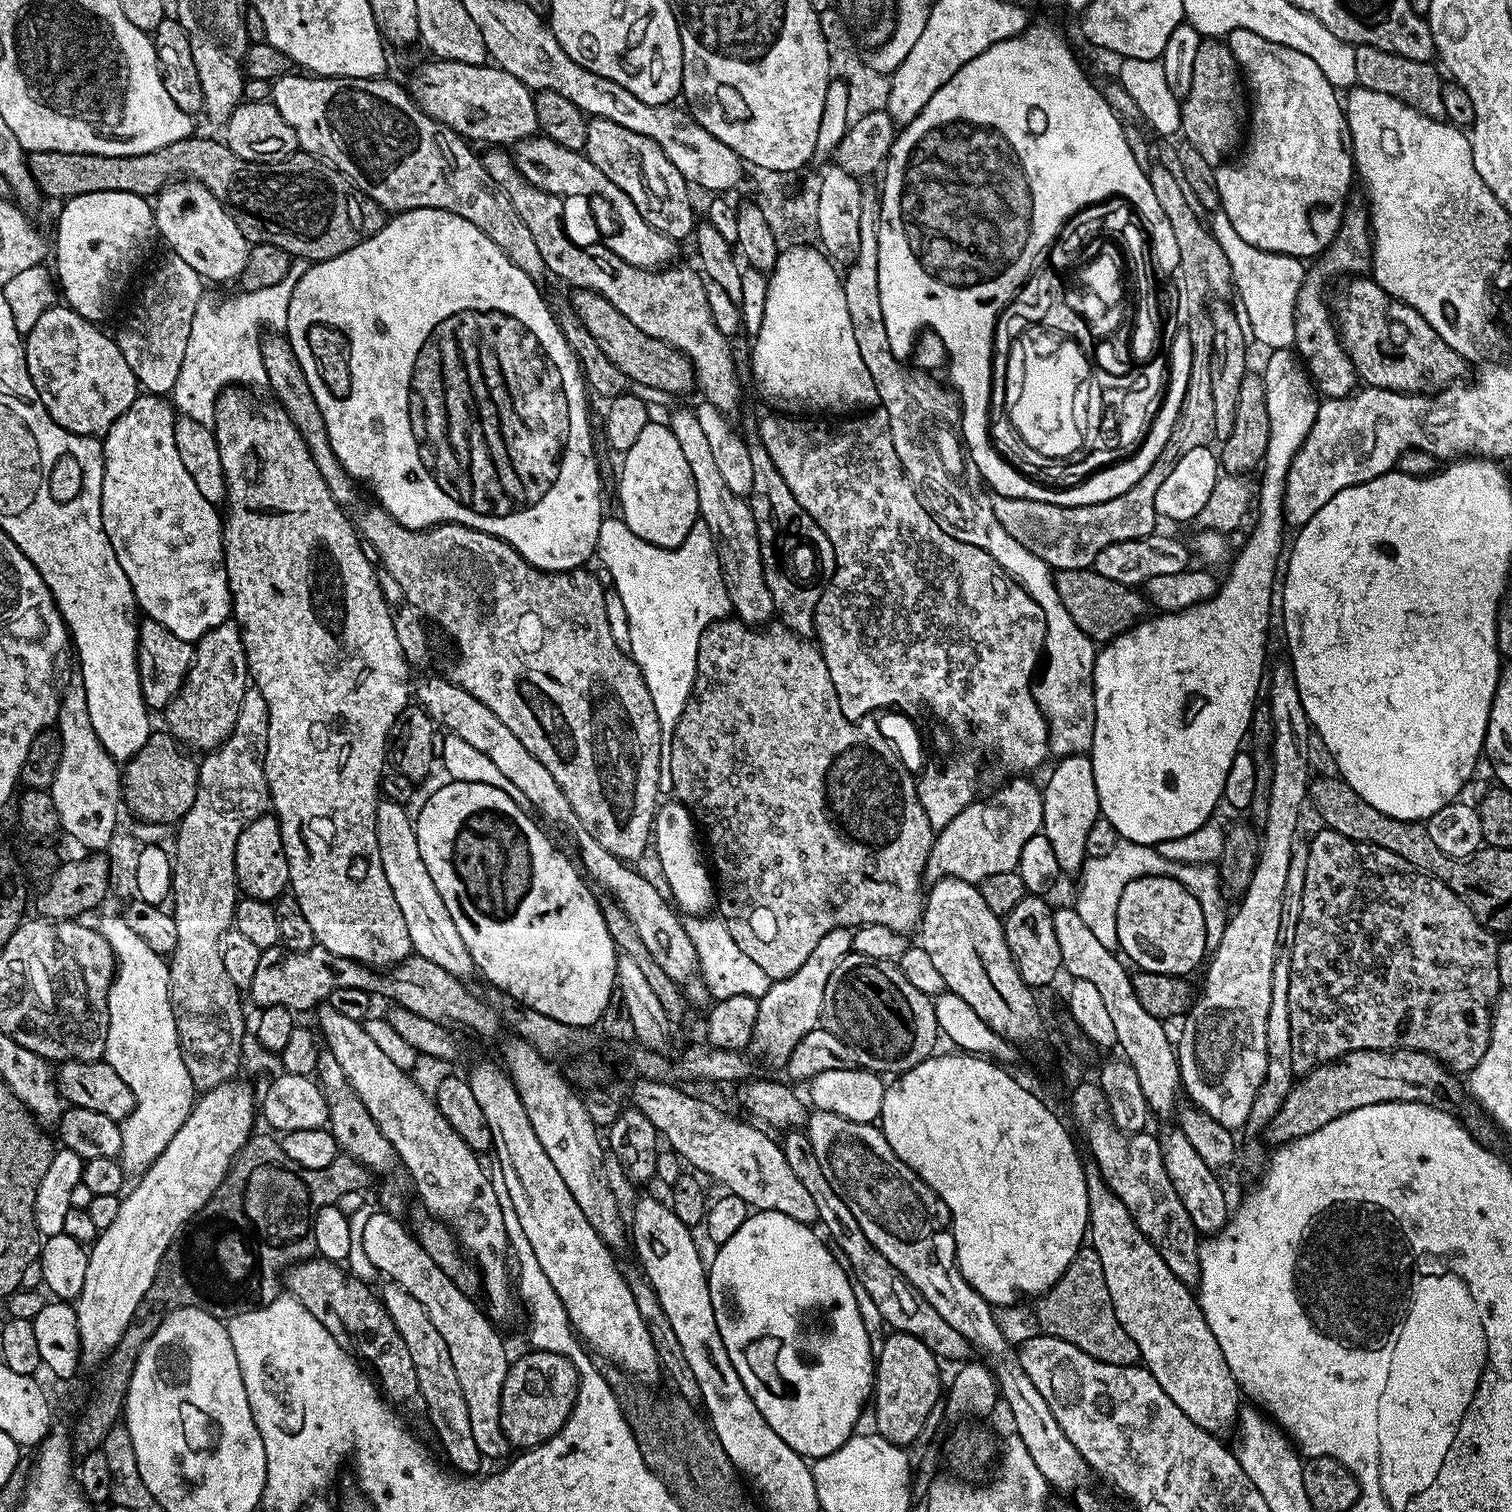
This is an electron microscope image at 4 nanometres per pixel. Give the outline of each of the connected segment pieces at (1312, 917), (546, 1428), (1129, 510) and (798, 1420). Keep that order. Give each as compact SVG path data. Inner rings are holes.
M1321 827L1319 831L1320 833L1318 833L1316 837L1311 837L1311 839L1308 840L1306 886L1302 886L1302 910L1298 914L1296 933L1294 934L1294 950L1290 958L1290 990L1288 991L1288 1001L1290 1002L1290 1062L1292 1063L1293 1073L1303 1074L1309 1072L1317 1068L1322 1062L1338 1060L1341 1056L1345 1056L1347 1052L1353 1052L1354 1050L1393 1052L1401 1048L1402 1050L1418 1050L1419 1052L1430 1054L1453 1073L1461 1074L1460 1072L1464 1072L1464 1074L1470 1074L1476 1069L1478 1062L1482 1062L1482 1054L1486 1054L1486 1046L1490 1042L1490 1030L1492 1029L1492 1006L1496 1002L1496 997L1501 995L1502 992L1500 979L1498 978L1497 937L1489 932L1488 929L1481 926L1478 922L1478 918L1474 918L1470 906L1466 906L1466 902L1462 902L1462 898L1458 898L1458 894L1454 894L1454 890L1447 888L1440 880L1436 880L1432 876L1427 876L1427 874L1420 872L1414 866L1410 866L1410 862L1398 858L1398 854L1394 854L1390 850L1382 850L1382 846L1374 846L1366 842L1351 840L1335 832L1333 828Z
M528 1350L525 1356L511 1361L502 1386L500 1421L502 1434L516 1450L531 1450L557 1436L576 1404L580 1374L562 1354Z
M1198 310L1190 311L1186 328L1192 332L1193 362L1190 367L1190 378L1186 382L1186 394L1182 398L1182 410L1176 419L1174 430L1162 450L1162 454L1150 466L1126 494L1118 494L1118 498L1110 498L1106 502L1098 502L1090 506L1058 506L1050 502L1034 502L1030 498L992 498L994 514L998 522L1002 522L1002 530L1010 534L1017 542L1022 542L1030 554L1038 554L1042 562L1046 562L1055 571L1078 570L1092 568L1098 553L1106 550L1106 546L1115 542L1126 542L1151 536L1156 531L1158 517L1154 506L1154 494L1158 494L1158 486L1166 482L1170 470L1186 454L1186 450L1194 450L1194 446L1209 446L1213 443L1214 430L1214 398L1210 387L1210 358L1214 342L1214 326L1211 311L1200 314Z
M753 1211L742 1222L742 1226L739 1226L738 1230L726 1239L724 1244L715 1249L716 1257L713 1258L712 1264L710 1260L706 1268L710 1302L714 1306L714 1322L718 1322L718 1334L722 1334L722 1346L726 1346L726 1354L730 1358L730 1362L734 1362L734 1370L738 1370L738 1378L742 1378L742 1386L748 1391L750 1398L754 1398L754 1406L758 1406L758 1410L770 1426L770 1430L774 1430L774 1434L778 1434L778 1438L782 1438L782 1442L786 1442L786 1446L790 1446L805 1458L829 1456L834 1450L842 1447L857 1431L856 1423L860 1420L860 1411L863 1410L867 1400L869 1403L874 1392L873 1337L862 1322L862 1314L858 1310L856 1301L857 1289L854 1287L853 1277L846 1271L845 1265L838 1259L837 1253L827 1243L824 1245L812 1231L813 1229L809 1225L798 1222L781 1212Z

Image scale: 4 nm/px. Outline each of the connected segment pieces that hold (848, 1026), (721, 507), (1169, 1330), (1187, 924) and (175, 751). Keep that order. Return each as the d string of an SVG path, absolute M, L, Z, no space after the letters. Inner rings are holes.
M851 951L842 958L842 962L838 962L838 966L834 966L834 974L830 974L830 982L826 982L820 1018L822 1027L832 1036L857 1053L864 1052L862 1064L865 1069L876 1074L899 1074L910 1071L937 1051L936 1039L939 1041L942 1033L932 1002L933 997L922 994L922 990L906 982L906 974L902 974L902 970L893 961L866 958Z
M691 407L680 408L671 413L671 430L678 438L678 447L694 474L694 486L698 490L700 520L708 527L708 534L716 541L716 553L726 586L726 594L732 603L731 611L749 626L764 626L773 619L776 607L770 598L770 586L766 586L766 574L762 566L762 554L758 542L758 530L754 526L754 514L747 499L726 487L721 477L710 445L705 438L702 426L698 423Z
M1090 1158L1084 1160L1084 1177L1088 1187L1090 1247L1102 1261L1114 1314L1118 1314L1122 1330L1134 1338L1143 1367L1190 1422L1213 1434L1220 1434L1231 1424L1233 1427L1242 1404L1240 1384L1230 1374L1226 1354L1222 1354L1222 1346L1218 1346L1218 1338L1214 1338L1214 1330L1210 1330L1202 1314L1199 1299L1166 1266L1156 1245L1138 1230L1138 1222L1134 1222L1130 1210L1108 1189Z
M1167 878L1132 880L1130 886L1126 886L1126 890L1122 890L1118 898L1114 919L1118 930L1119 951L1129 961L1132 959L1137 969L1187 977L1188 972L1194 971L1200 963L1200 967L1205 963L1206 922L1202 914L1202 906L1198 906L1198 898L1194 898L1194 894L1190 894L1190 890L1186 890L1186 886L1182 886L1177 880Z
M154 730L148 736L147 742L143 744L141 750L132 756L122 768L121 773L121 797L125 807L128 807L136 814L136 820L154 824L166 824L172 821L177 823L181 817L189 812L190 806L194 804L197 797L197 784L200 777L199 761L188 755L187 747L182 745L171 732L167 730Z

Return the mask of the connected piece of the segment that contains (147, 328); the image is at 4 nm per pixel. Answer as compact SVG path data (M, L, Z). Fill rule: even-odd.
M171 254L165 256L145 282L132 308L132 316L125 318L120 333L114 336L116 345L122 350L122 358L126 358L130 370L134 370L139 387L154 396L164 396L172 391L178 370L182 370L190 326L206 287L205 281L188 263L182 262L182 258Z

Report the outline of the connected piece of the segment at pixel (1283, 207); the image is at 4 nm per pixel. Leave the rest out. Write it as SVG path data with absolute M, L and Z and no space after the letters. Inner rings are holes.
M1241 28L1229 32L1226 43L1240 67L1250 97L1250 123L1246 128L1244 153L1242 148L1239 155L1216 168L1219 211L1230 218L1241 238L1258 250L1301 258L1319 257L1334 242L1353 191L1352 135L1345 105L1341 97L1340 100L1336 97L1339 96L1337 89L1328 83L1318 62L1302 54L1302 50L1290 50L1290 46L1270 42L1270 38L1254 34L1254 30Z

